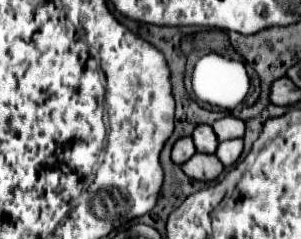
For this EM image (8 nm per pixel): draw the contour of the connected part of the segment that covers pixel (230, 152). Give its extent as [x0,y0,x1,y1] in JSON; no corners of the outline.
[215,138,243,166]

